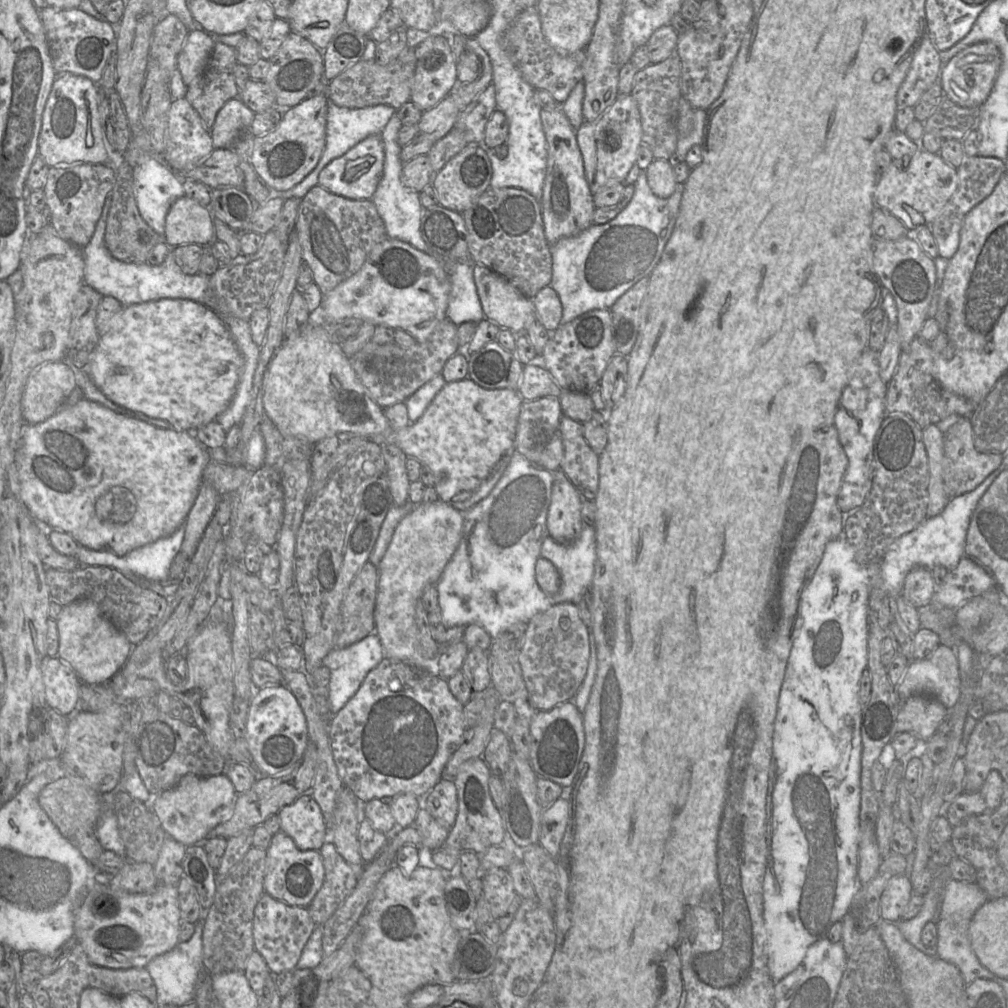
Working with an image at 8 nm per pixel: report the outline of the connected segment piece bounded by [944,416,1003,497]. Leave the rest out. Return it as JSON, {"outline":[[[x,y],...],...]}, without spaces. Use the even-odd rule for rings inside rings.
{"outline":[[[962,416],[944,433],[944,487],[949,497],[957,497],[975,489],[1002,463],[999,452],[980,452],[974,445],[971,418]]]}

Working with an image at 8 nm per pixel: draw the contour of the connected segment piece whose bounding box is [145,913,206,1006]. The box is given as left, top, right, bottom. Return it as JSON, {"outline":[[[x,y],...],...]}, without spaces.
{"outline":[[[202,913],[201,918],[194,923],[195,931],[186,942],[179,942],[172,950],[153,958],[146,969],[152,977],[156,986],[156,1004],[172,1004],[182,1006],[194,1002],[197,978],[203,966],[202,933],[205,924],[206,914]]]}

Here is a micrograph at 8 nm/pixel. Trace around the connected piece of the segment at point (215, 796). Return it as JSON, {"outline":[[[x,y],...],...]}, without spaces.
{"outline":[[[225,774],[209,777],[186,775],[172,788],[153,796],[152,806],[167,836],[185,846],[203,846],[209,833],[231,815],[237,795]]]}

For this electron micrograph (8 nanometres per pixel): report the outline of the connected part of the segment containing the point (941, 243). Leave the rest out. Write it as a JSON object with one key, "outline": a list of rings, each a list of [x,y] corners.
{"outline":[[[965,156],[956,168],[958,186],[938,216],[930,224],[936,240],[939,256],[950,259],[956,253],[960,242],[960,230],[965,215],[978,203],[991,194],[1001,176],[1006,172],[1005,162],[996,157]]]}

